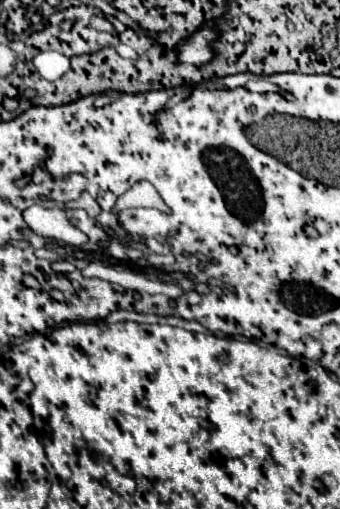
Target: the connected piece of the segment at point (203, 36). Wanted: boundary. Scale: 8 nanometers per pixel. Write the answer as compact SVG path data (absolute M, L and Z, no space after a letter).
M206 22L192 38L188 38L188 42L184 42L178 48L180 62L188 62L188 64L194 64L194 66L202 66L204 62L208 62L212 58L210 44L216 36L218 36L218 32L214 30L214 24Z

